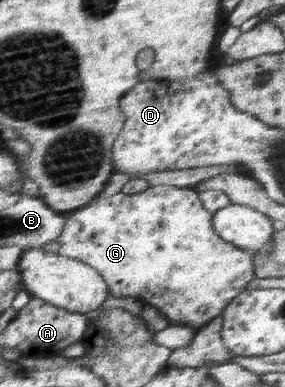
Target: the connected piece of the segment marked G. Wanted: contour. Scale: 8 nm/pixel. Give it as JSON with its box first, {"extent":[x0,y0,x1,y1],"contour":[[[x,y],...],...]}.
{"extent":[42,185,256,334],"contour":[[[158,185],[148,187],[143,192],[134,194],[124,194],[120,191],[106,198],[100,197],[100,199],[76,209],[74,214],[70,214],[66,221],[64,221],[62,233],[56,239],[50,241],[50,243],[46,243],[42,249],[46,250],[46,252],[66,255],[68,258],[75,258],[89,263],[90,266],[93,266],[104,276],[105,281],[109,283],[109,290],[114,296],[136,298],[144,305],[154,306],[160,314],[164,314],[169,324],[190,326],[190,329],[195,334],[196,331],[201,330],[202,326],[205,326],[213,318],[220,316],[233,298],[238,297],[246,289],[246,286],[256,279],[254,278],[253,253],[250,250],[234,246],[231,242],[226,242],[226,239],[222,239],[217,231],[214,230],[213,217],[214,211],[206,209],[206,206],[201,201],[200,194],[193,187],[178,188],[177,186]]]}

